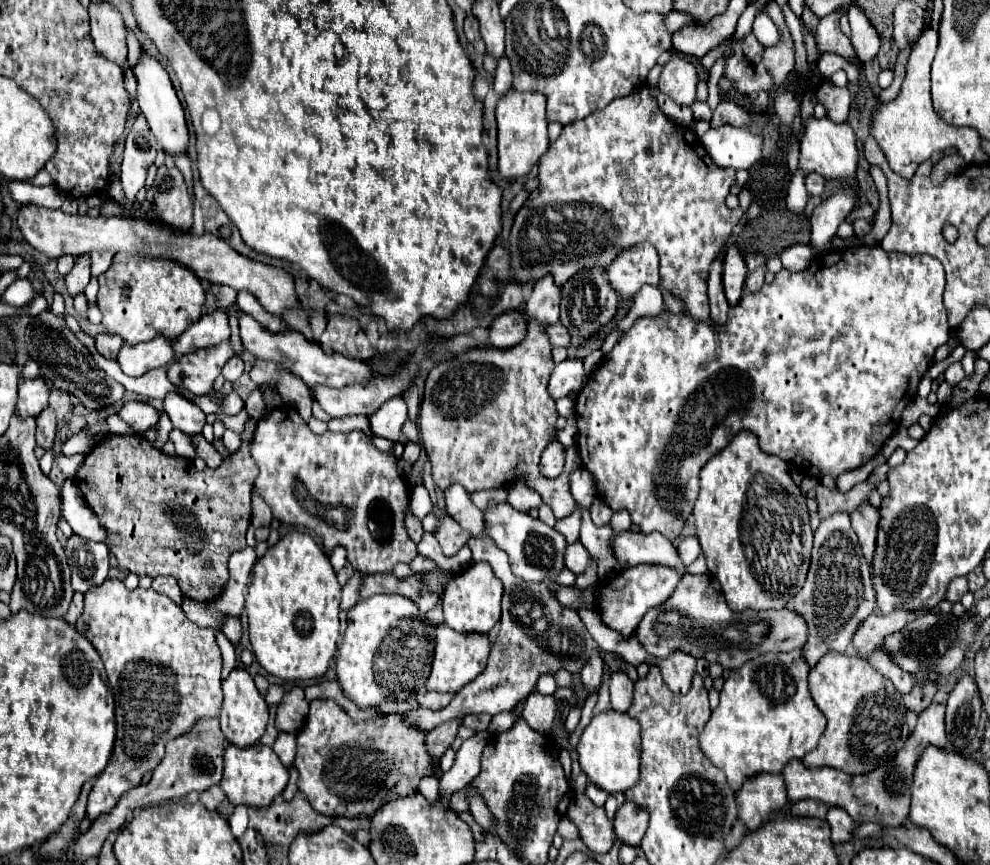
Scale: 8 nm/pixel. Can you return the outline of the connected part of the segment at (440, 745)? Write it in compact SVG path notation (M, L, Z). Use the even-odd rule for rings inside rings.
M454 719L450 723L442 723L440 727L432 729L432 731L426 731L426 739L424 739L424 745L426 745L426 751L430 753L432 759L440 759L442 753L450 747L450 743L454 741L456 737L456 731L460 727L460 719Z

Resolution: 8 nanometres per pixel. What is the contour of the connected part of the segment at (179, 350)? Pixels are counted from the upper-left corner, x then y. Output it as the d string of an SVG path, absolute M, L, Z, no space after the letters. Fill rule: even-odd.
M214 311L214 313L206 313L200 317L198 323L194 323L192 327L188 327L174 343L176 349L176 357L192 351L192 349L200 349L200 347L212 347L218 343L224 343L230 339L230 323L228 323L228 315L224 315L224 311Z

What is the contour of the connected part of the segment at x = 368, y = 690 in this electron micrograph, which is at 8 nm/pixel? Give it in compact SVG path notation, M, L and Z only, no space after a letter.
M374 595L358 601L348 611L348 627L336 655L338 685L362 709L380 703L400 703L424 689L432 655L432 629L418 615L418 607L400 595Z

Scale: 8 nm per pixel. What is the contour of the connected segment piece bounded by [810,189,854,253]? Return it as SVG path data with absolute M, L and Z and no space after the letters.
M838 189L832 195L832 199L826 199L826 203L822 201L814 209L810 217L810 229L812 229L810 247L814 253L820 253L830 245L832 237L836 235L838 225L846 219L846 215L852 209L854 209L854 195L842 189Z

